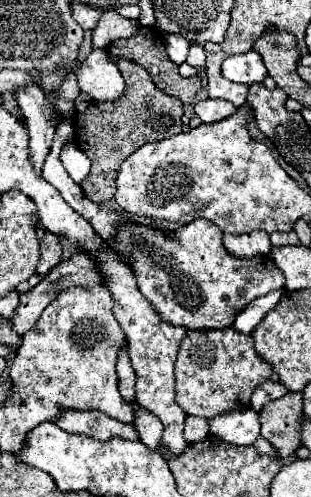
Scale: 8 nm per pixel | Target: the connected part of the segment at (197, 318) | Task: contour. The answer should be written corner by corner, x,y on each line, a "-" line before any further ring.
61,121
53,135
53,145
43,163
43,179
49,181
63,199
89,223
93,229
103,237
109,239
117,227
121,231
129,231
133,235
133,243
121,243
117,239
117,251
131,257
131,269
135,273
137,285
145,299
157,309
157,313
171,325
181,325
187,329
223,329
231,327
235,317
257,297
267,295
275,289
285,287
285,277
277,269
271,257
253,257
253,259
239,259
227,255
221,243
221,231
213,227
213,223
205,219
195,219
189,225
183,225
175,231
173,239
161,231
153,231
149,227
141,229
141,225
133,225
119,217
115,211
105,211
97,203
85,199
81,187
67,175
59,153
63,145
73,135
71,121

